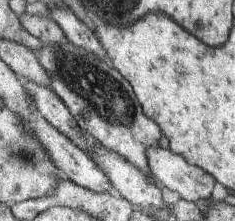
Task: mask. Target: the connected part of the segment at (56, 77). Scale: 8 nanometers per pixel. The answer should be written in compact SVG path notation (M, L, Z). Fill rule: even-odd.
M70 40L67 44L44 44L35 53L51 79L50 87L63 99L83 131L152 178L147 149L158 145L163 131L155 119L144 113L131 81L104 58Z

